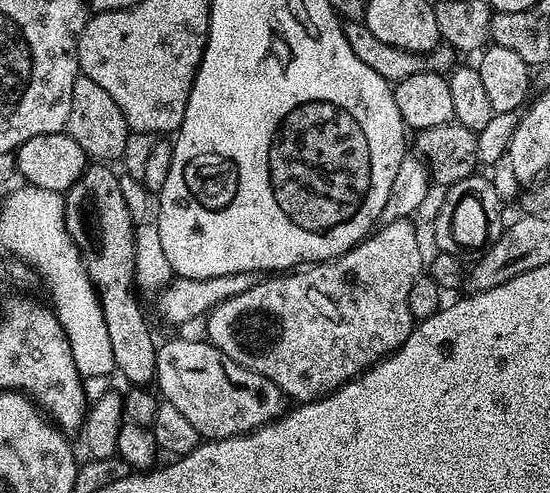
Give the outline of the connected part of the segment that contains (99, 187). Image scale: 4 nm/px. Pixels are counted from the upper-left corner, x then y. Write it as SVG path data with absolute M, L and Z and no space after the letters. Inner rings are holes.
M106 163L87 164L86 170L72 183L64 196L66 199L66 229L71 239L78 244L78 251L82 254L82 262L88 271L90 281L98 292L98 302L104 315L104 323L108 327L108 339L112 339L112 359L117 372L123 373L134 387L146 387L154 381L156 371L156 355L158 345L150 334L150 325L134 298L136 282L134 279L134 235L136 224L128 213L128 206L124 203L123 192L120 189L119 174L113 173L111 166Z

